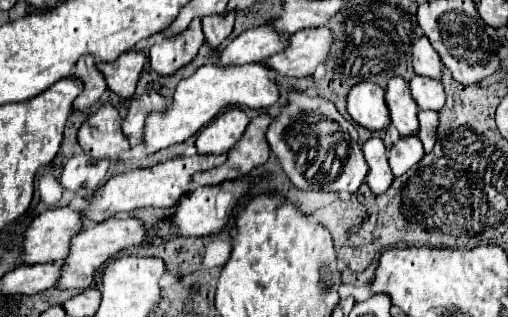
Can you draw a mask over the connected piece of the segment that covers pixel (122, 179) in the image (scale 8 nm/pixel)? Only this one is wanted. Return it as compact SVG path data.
M196 154L192 158L178 156L178 158L170 158L166 162L160 162L156 166L144 168L144 170L116 174L102 186L102 190L98 190L94 194L94 198L90 200L90 206L86 208L86 216L94 222L102 222L102 220L112 218L114 212L132 212L136 208L176 208L180 198L190 194L192 176L196 172L212 170L214 166L224 164L226 158L228 158L226 154L220 154L220 156Z

